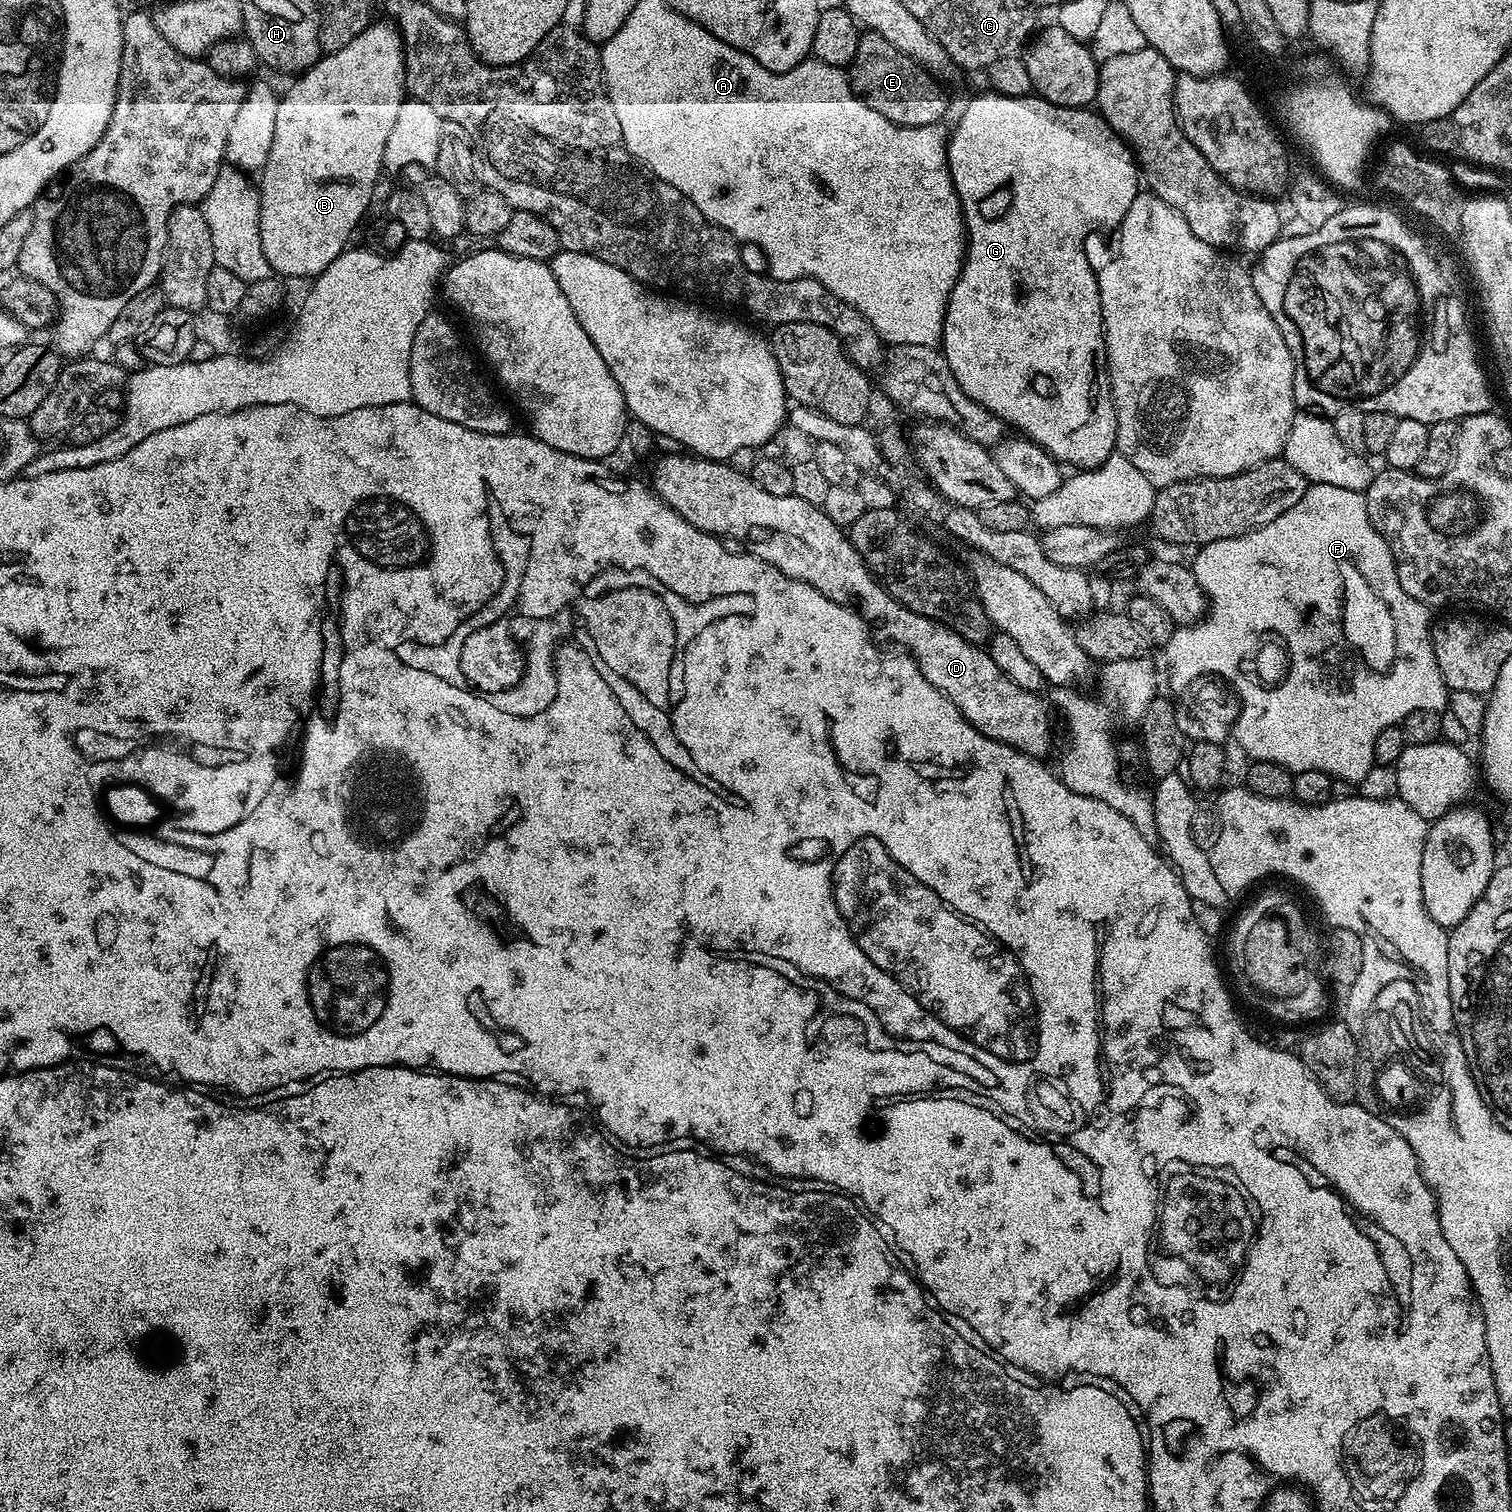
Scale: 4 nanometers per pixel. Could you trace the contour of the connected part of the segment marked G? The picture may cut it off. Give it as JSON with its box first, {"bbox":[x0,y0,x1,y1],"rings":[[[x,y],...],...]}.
{"bbox":[942,90,1142,470],"rings":[[[984,90],[981,96],[976,96],[964,109],[960,112],[960,117],[956,120],[956,129],[951,129],[948,137],[948,173],[952,179],[954,190],[960,199],[960,209],[964,215],[964,230],[966,233],[966,251],[964,254],[964,269],[960,272],[958,282],[954,286],[954,290],[948,299],[948,305],[944,311],[944,334],[942,337],[942,351],[946,362],[950,366],[950,370],[954,370],[954,378],[958,378],[958,386],[962,386],[962,390],[970,398],[974,398],[974,402],[978,402],[982,406],[986,406],[986,410],[990,410],[998,419],[1003,420],[1005,425],[1017,428],[1017,433],[1023,434],[1027,439],[1032,440],[1039,446],[1044,448],[1051,455],[1053,460],[1061,465],[1073,464],[1073,469],[1087,470],[1096,468],[1099,464],[1104,464],[1106,458],[1110,458],[1114,454],[1116,448],[1116,411],[1114,410],[1114,402],[1112,401],[1112,387],[1108,381],[1108,355],[1106,354],[1106,342],[1104,341],[1104,319],[1102,318],[1102,306],[1100,305],[1100,282],[1098,279],[1097,269],[1092,269],[1092,264],[1088,261],[1088,252],[1084,249],[1084,243],[1088,240],[1088,235],[1091,232],[1100,232],[1103,228],[1119,229],[1120,223],[1126,218],[1126,210],[1130,210],[1130,206],[1134,202],[1134,198],[1141,191],[1142,176],[1138,171],[1138,161],[1129,145],[1121,138],[1115,130],[1110,127],[1100,115],[1099,111],[1093,110],[1091,107],[1086,108],[1063,108],[1057,104],[1051,104],[1048,100],[1043,100],[1041,96],[1035,94],[1031,96],[1019,96],[1018,98],[1010,98],[1003,96],[991,90]]]}

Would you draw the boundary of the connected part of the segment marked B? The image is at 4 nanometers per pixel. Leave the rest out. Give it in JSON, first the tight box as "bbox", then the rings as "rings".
{"bbox":[258,22,406,278],"rings":[[[372,22],[368,28],[362,30],[352,42],[343,46],[337,52],[321,55],[320,60],[295,77],[296,80],[288,88],[288,93],[278,99],[278,110],[274,114],[274,138],[270,142],[270,154],[266,158],[266,166],[258,180],[260,189],[260,237],[262,238],[262,254],[266,254],[266,262],[270,262],[273,273],[277,277],[308,276],[315,278],[323,272],[349,247],[348,239],[352,231],[360,224],[360,219],[368,212],[372,204],[372,195],[376,192],[376,183],[380,180],[380,172],[384,168],[384,151],[386,138],[389,137],[398,119],[400,104],[406,99],[406,85],[404,83],[404,42],[399,28],[395,23],[378,24]]]}

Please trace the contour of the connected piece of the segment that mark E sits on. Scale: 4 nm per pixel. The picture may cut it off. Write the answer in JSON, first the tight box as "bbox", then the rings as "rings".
{"bbox":[850,31,948,128],"rings":[[[865,31],[858,42],[858,50],[850,65],[852,91],[870,110],[878,110],[882,118],[894,122],[897,128],[940,124],[948,112],[945,85],[932,76],[914,58],[894,50],[886,38],[877,32]]]}

